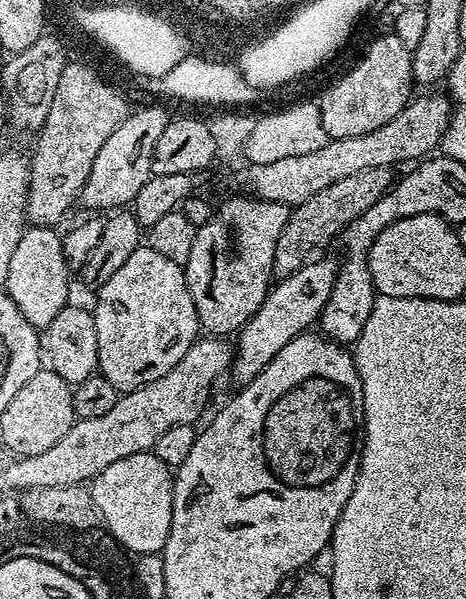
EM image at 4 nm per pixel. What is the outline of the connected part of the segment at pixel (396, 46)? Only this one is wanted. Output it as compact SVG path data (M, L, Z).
M387 33L368 45L359 64L317 99L321 125L328 139L361 137L361 133L373 133L373 129L381 129L385 121L393 121L393 117L401 113L413 95L411 53L412 48L401 45L393 33Z

